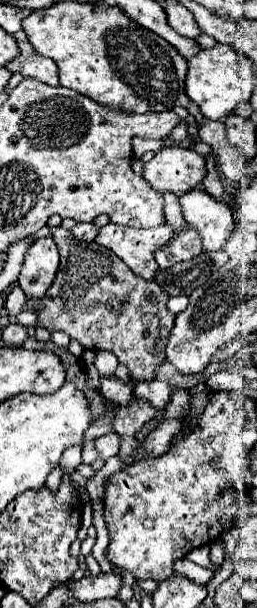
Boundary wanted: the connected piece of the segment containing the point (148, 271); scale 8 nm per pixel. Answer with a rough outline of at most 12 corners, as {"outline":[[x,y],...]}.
{"outline":[[108,223],[96,241],[110,247],[142,279],[154,279],[152,251],[174,229]]}

